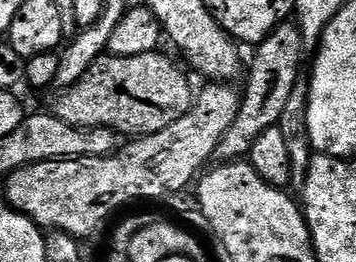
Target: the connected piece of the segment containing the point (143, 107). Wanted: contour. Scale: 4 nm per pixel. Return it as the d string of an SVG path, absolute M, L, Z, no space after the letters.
M159 51L141 53L137 57L100 57L77 82L60 95L63 96L56 101L53 114L61 121L70 127L104 127L119 137L142 137L157 133L165 129L165 125L173 125L173 121L180 119L193 102L193 90L187 84L186 77Z

